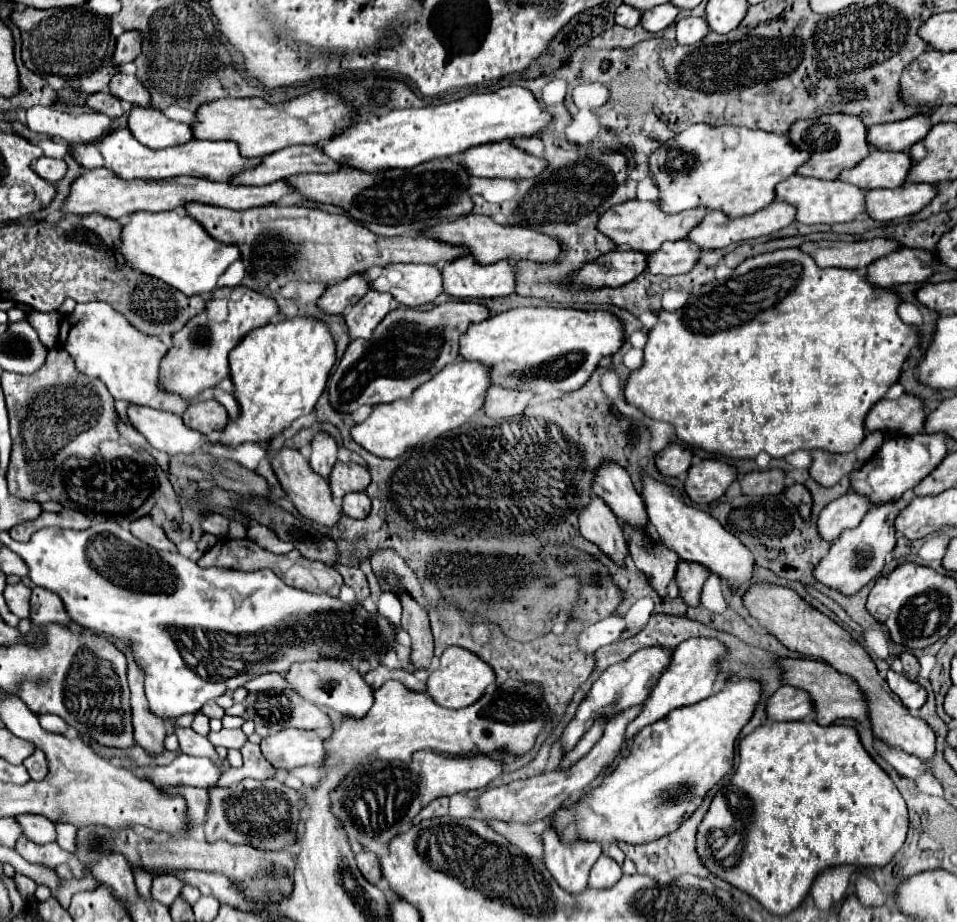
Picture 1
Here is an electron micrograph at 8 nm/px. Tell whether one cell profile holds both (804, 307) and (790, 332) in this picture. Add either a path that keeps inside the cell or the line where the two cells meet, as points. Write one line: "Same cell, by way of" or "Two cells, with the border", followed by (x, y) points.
Same cell, by way of (795, 319)

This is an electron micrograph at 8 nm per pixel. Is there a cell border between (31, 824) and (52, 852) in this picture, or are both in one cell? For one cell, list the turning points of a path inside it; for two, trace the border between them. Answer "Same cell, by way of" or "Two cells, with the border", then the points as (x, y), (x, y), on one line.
Two cells, with the border (21, 836), (27, 837), (30, 841), (33, 841), (38, 845), (45, 845), (55, 841)

